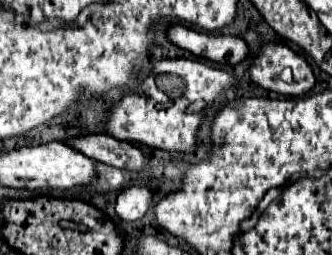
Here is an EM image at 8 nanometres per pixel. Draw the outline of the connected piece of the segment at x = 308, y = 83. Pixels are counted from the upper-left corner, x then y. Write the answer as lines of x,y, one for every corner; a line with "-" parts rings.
265,45
251,65
251,79
275,93
303,97
315,85
307,59
287,45

